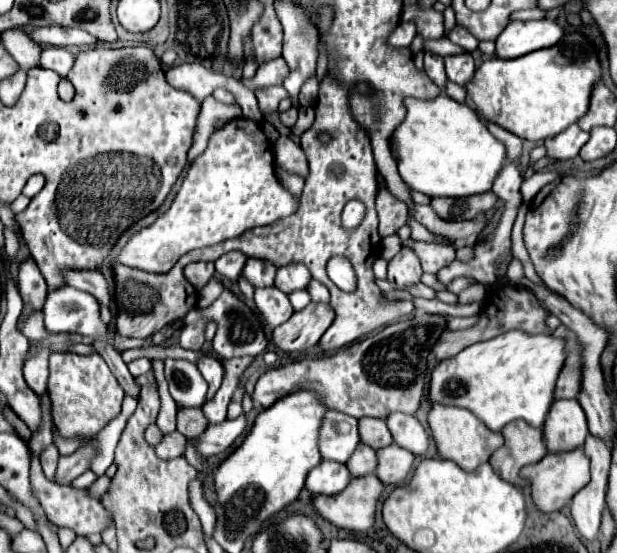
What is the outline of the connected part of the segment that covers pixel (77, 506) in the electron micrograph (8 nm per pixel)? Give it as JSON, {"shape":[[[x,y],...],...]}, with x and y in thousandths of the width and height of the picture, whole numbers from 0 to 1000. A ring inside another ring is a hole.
{"shape":[[[50,821],[50,882],[53,882],[53,897],[66,908],[76,937],[92,948],[96,955],[115,955],[125,969],[141,969],[147,962],[164,962],[167,955],[173,955],[180,929],[173,929],[173,922],[167,919],[164,904],[154,904],[144,897],[141,884],[123,884],[115,879],[99,879],[89,872],[79,872],[70,857],[63,825]]]}

